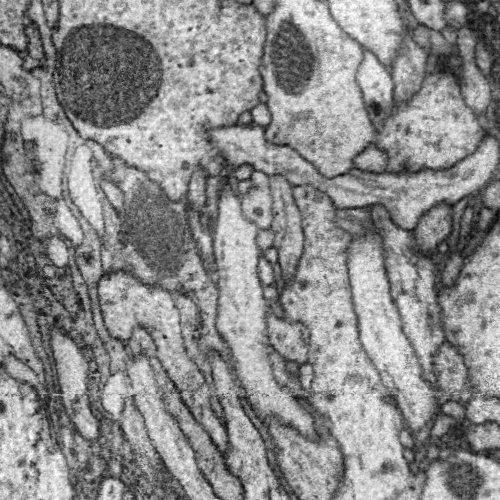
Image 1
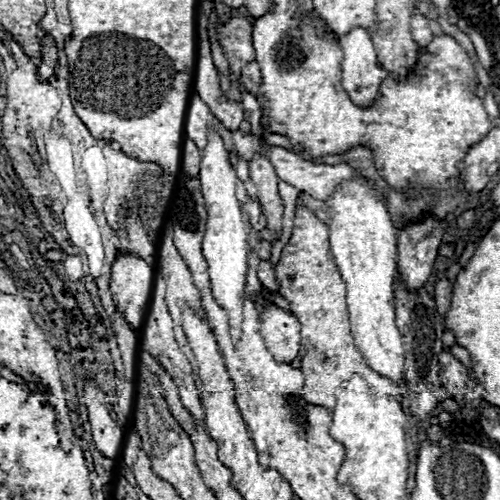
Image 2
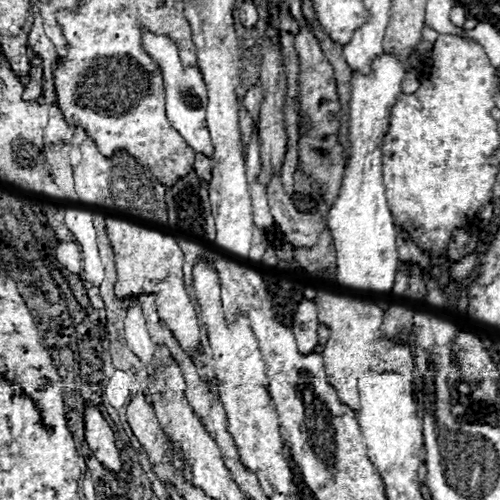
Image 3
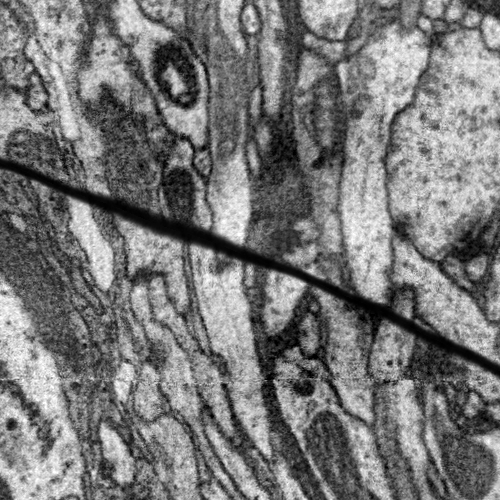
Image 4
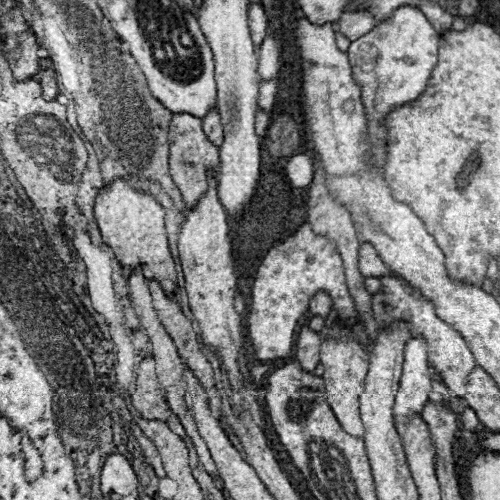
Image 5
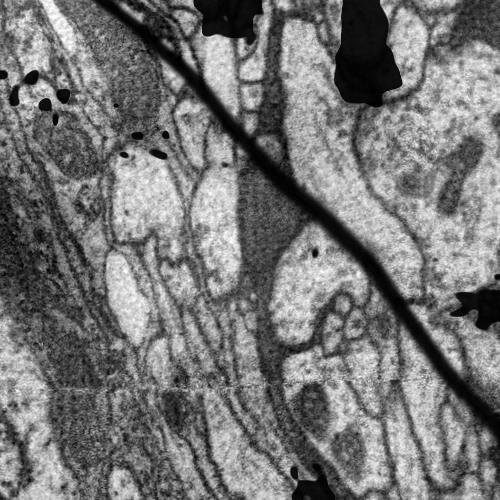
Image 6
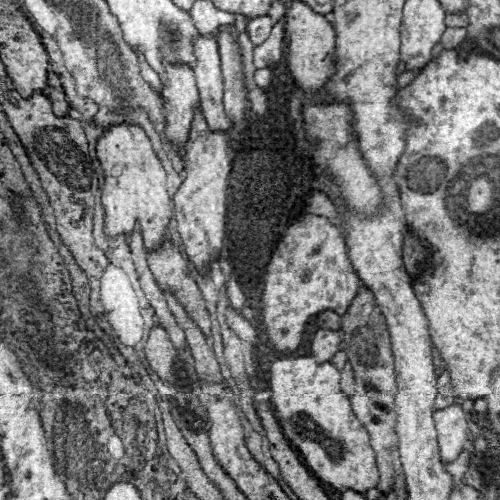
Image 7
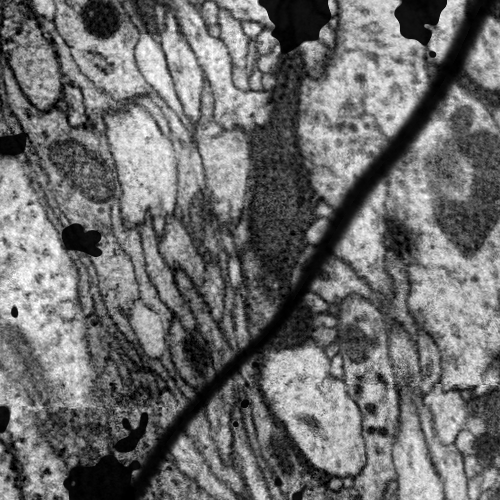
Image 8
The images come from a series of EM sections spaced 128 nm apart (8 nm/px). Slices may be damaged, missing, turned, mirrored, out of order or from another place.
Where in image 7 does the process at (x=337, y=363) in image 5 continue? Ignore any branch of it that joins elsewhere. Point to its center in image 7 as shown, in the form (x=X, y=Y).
(x=347, y=377)

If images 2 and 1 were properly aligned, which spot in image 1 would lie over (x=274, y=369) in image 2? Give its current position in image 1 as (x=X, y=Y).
(x=284, y=372)

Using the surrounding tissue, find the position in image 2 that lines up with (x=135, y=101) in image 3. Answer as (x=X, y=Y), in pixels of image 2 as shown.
(x=152, y=89)

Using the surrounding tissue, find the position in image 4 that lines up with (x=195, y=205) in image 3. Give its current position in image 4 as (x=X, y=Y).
(x=191, y=212)

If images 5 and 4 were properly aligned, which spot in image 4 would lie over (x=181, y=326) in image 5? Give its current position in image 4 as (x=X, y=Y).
(x=186, y=315)

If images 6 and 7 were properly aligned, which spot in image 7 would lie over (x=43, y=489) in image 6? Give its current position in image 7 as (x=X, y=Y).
(x=39, y=493)

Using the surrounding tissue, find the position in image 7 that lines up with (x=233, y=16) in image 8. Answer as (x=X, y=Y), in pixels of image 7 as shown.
(x=226, y=11)

